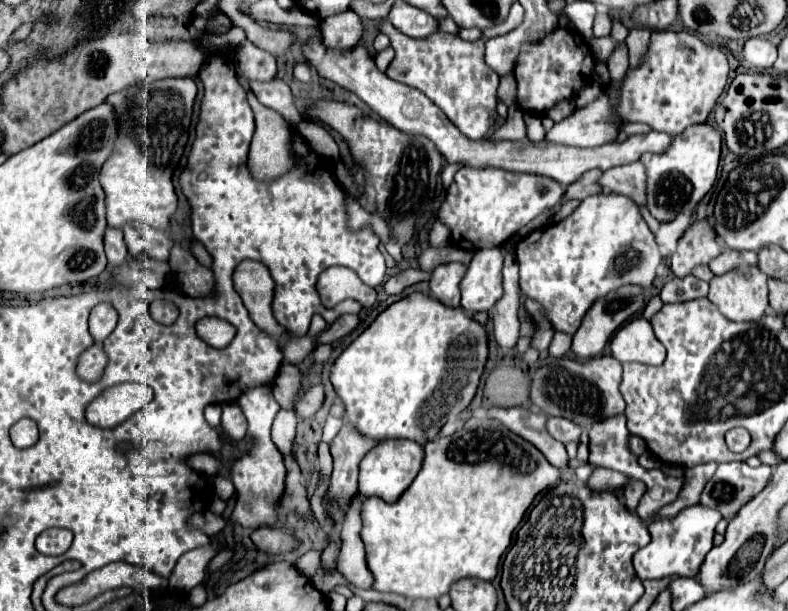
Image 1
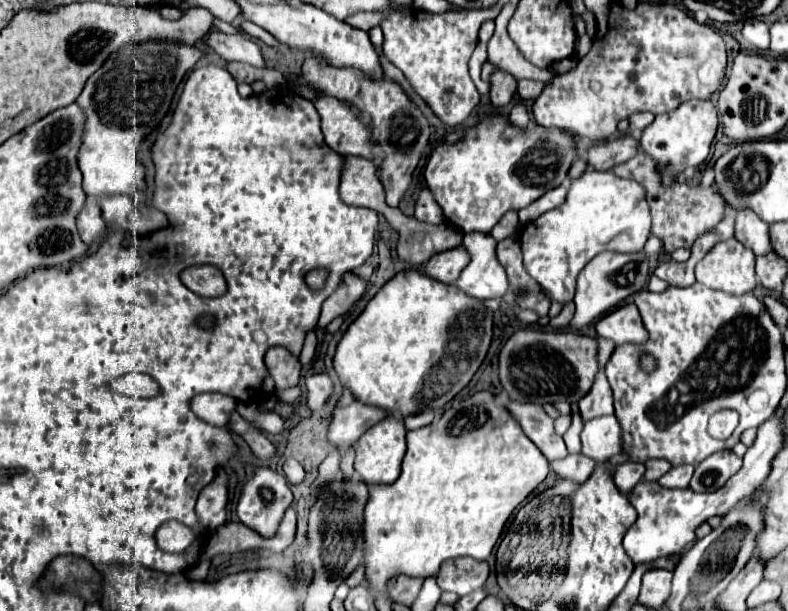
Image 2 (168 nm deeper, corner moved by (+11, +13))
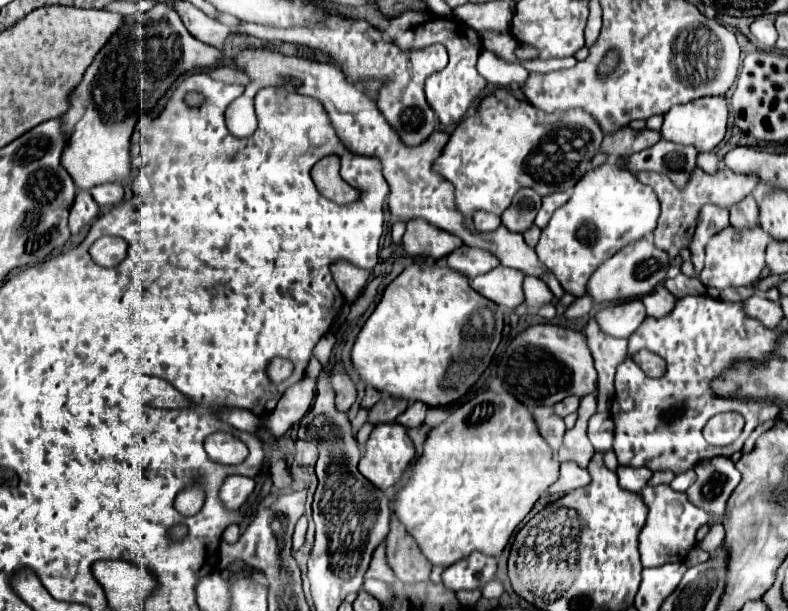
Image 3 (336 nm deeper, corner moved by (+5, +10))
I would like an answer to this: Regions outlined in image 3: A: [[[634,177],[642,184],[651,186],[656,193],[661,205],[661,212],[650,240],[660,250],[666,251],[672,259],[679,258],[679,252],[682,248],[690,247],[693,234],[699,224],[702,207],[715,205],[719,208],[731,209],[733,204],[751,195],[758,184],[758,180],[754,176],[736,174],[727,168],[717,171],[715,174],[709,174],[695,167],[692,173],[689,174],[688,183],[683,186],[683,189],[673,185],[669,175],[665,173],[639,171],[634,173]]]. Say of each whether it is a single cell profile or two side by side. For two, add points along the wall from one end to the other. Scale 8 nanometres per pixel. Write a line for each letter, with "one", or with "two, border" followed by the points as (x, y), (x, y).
A: one

